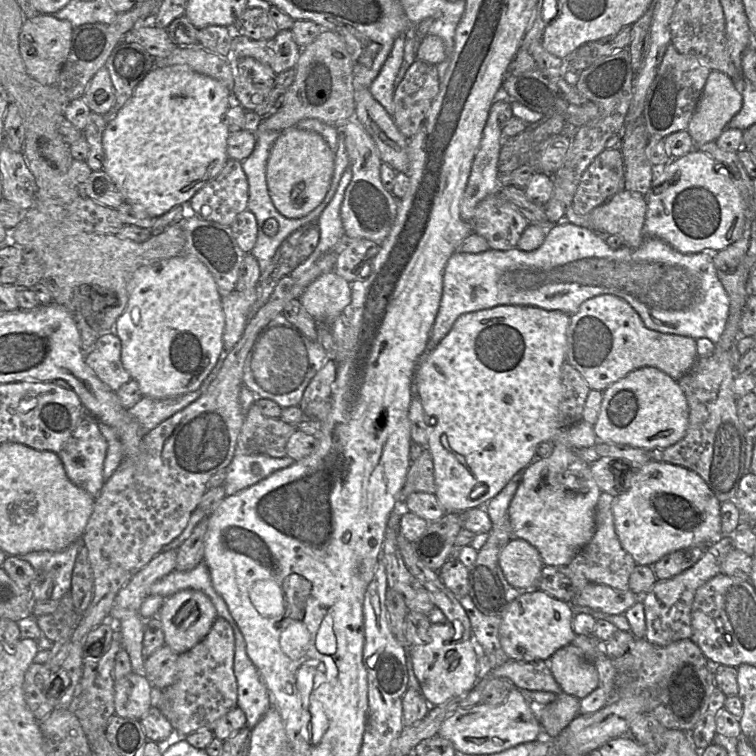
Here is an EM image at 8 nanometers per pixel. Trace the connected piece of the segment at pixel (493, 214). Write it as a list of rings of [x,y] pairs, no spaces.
[[[491,195],[476,207],[471,220],[474,233],[485,238],[490,249],[517,249],[518,241],[530,222],[500,195]]]

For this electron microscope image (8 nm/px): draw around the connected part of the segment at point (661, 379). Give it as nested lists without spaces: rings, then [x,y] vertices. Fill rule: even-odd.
[[[654,367],[634,370],[602,393],[601,408],[594,425],[580,420],[562,430],[562,442],[575,451],[592,447],[597,441],[628,445],[650,451],[655,448],[667,448],[685,436],[689,416],[687,399],[679,383],[661,370]]]

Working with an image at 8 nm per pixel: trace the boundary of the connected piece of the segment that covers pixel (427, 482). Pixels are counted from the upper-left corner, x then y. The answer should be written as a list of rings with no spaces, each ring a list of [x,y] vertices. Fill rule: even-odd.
[[[427,449],[423,450],[416,461],[410,463],[405,483],[398,494],[398,505],[417,492],[436,493],[433,459]]]

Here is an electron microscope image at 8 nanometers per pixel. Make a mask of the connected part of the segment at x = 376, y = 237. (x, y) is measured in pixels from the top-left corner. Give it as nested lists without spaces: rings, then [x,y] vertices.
[[[356,115],[339,128],[339,132],[344,135],[349,167],[352,170],[352,179],[346,189],[340,211],[345,236],[348,239],[367,239],[381,245],[395,222],[398,200],[382,184],[380,177],[382,160],[377,146]]]

